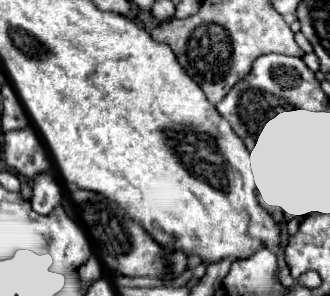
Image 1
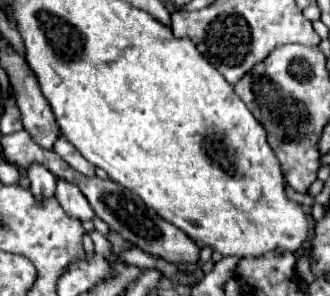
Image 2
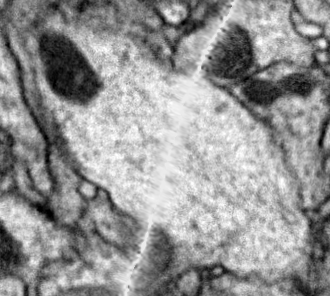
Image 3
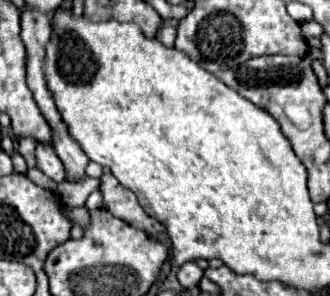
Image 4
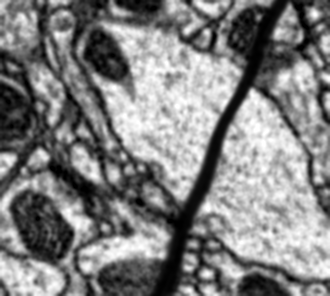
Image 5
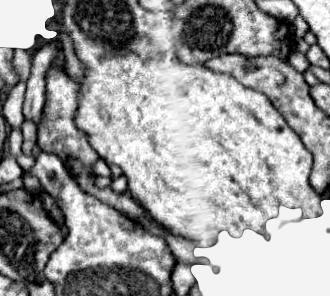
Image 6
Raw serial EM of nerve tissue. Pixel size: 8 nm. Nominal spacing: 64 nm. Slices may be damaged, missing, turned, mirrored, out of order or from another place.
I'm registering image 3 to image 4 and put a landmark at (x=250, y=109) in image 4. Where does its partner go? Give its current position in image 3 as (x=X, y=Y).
(x=254, y=119)

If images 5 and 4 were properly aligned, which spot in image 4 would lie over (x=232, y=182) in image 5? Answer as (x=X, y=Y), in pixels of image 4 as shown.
(x=234, y=203)

